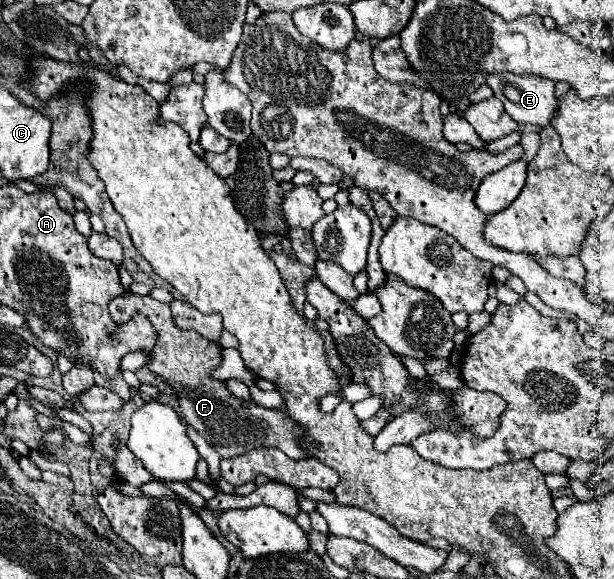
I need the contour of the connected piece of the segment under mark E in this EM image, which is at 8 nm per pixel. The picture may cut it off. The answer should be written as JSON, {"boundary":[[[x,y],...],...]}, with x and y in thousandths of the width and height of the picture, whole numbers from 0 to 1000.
{"boundary":[[[822,123],[813,130],[793,130],[793,147],[803,154],[803,168],[822,181],[822,192],[842,212],[891,219],[907,188],[907,168],[901,164],[904,143],[897,143],[897,136],[878,136],[878,130],[832,130],[829,123]]]}

